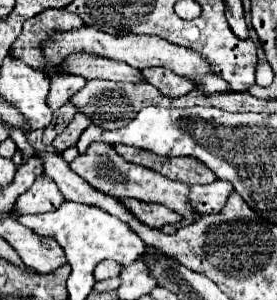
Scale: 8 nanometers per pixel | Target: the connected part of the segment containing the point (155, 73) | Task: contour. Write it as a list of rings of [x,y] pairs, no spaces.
[[[145,68],[141,70],[143,76],[147,78],[149,84],[153,84],[163,96],[167,98],[179,98],[183,94],[189,94],[191,90],[195,90],[195,82],[191,82],[189,78],[177,76],[175,72],[167,70],[167,68]]]

